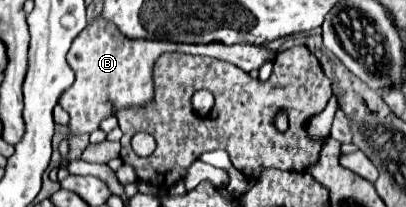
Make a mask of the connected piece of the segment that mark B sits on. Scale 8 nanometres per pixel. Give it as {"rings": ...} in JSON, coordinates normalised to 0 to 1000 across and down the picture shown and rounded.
{"rings":[[[249,82],[229,101],[229,121],[214,121],[204,159],[180,198],[165,295],[175,333],[185,343],[185,401],[155,469],[145,478],[145,507],[175,556],[170,633],[175,652],[195,643],[224,643],[234,633],[254,575],[283,556],[298,527],[342,517],[377,478],[377,324],[382,295],[416,246],[451,246],[470,266],[510,266],[525,285],[564,295],[574,314],[589,314],[599,333],[638,333],[658,285],[672,285],[677,256],[628,227],[628,217],[549,217],[549,208],[515,208],[515,217],[456,217],[456,208],[421,208],[421,198],[313,198],[278,121],[264,121]]]}

